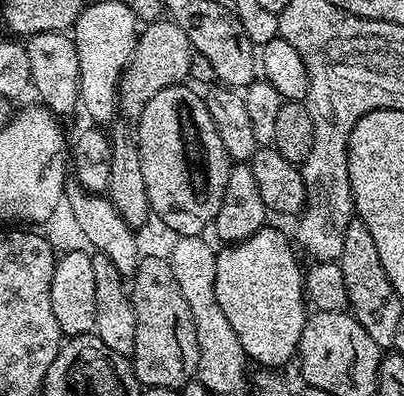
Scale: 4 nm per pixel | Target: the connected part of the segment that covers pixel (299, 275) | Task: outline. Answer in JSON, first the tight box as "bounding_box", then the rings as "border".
{"bounding_box":[215,226,307,369],"border":[[[266,226],[251,234],[251,238],[222,247],[222,252],[220,249],[215,256],[215,302],[219,302],[223,318],[227,318],[231,330],[235,330],[241,340],[246,357],[250,361],[254,360],[257,363],[255,365],[266,369],[280,369],[280,364],[285,364],[292,356],[294,359],[298,355],[303,326],[307,319],[303,268],[302,265],[297,265],[298,253],[291,240],[290,244],[279,229]]]}

